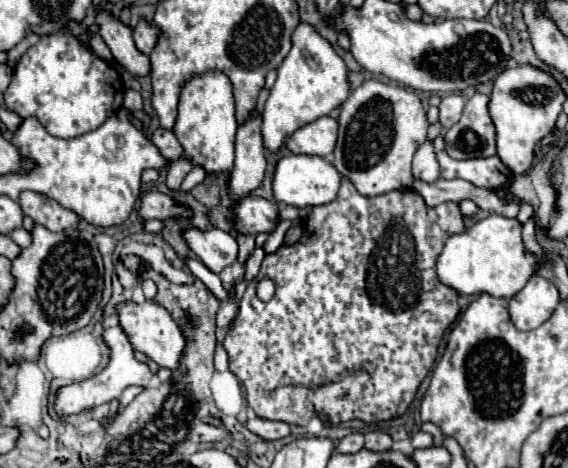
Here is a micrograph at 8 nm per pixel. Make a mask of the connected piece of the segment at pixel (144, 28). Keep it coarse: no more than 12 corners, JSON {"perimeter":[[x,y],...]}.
{"perimeter":[[142,21],[134,27],[138,51],[150,55],[158,29]]}

